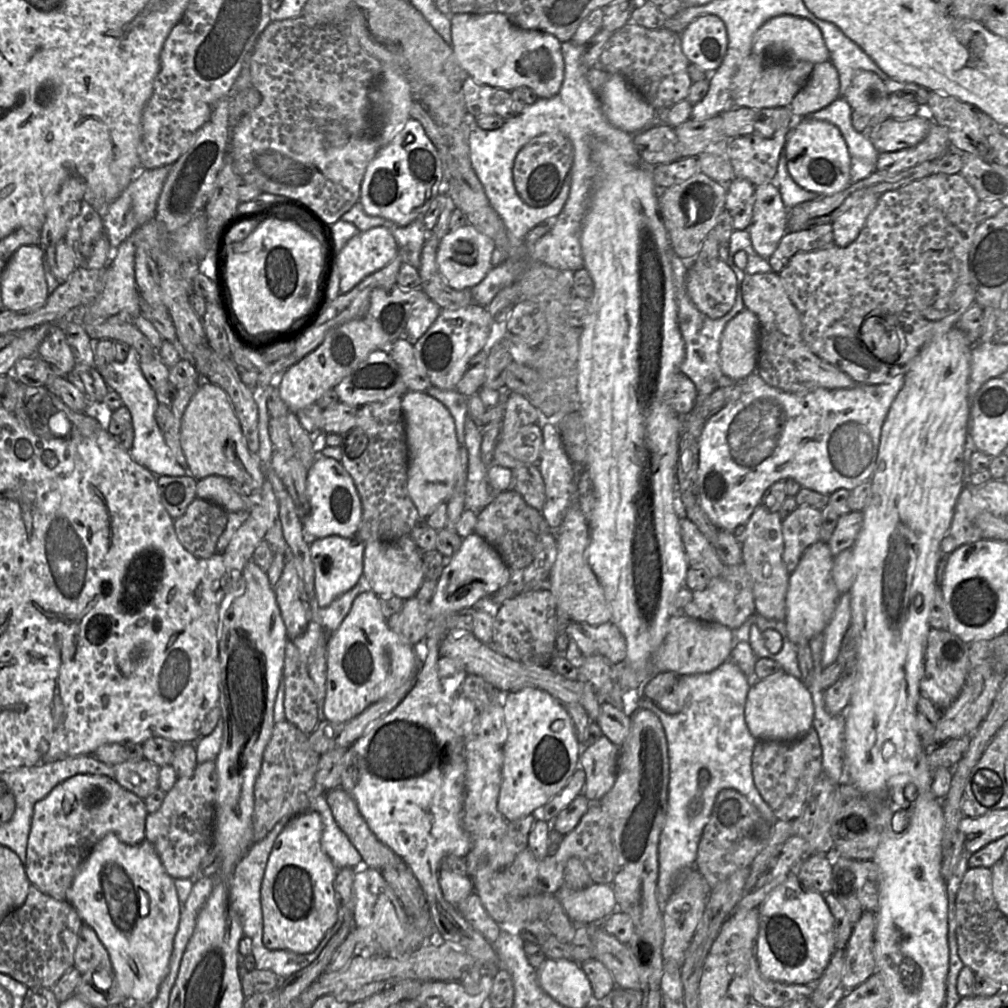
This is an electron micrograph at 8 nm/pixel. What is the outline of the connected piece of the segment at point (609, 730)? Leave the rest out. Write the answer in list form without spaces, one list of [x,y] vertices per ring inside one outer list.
[[[600,702],[595,721],[602,733],[620,748],[630,731],[630,717],[607,702]]]

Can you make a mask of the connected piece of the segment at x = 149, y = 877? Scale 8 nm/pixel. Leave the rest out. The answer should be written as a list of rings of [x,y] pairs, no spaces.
[[[108,833],[93,847],[79,867],[66,892],[66,901],[76,909],[83,923],[94,929],[107,949],[118,985],[129,1002],[152,1003],[169,972],[183,905],[174,880],[162,865],[154,846],[147,840],[128,845],[115,834]]]

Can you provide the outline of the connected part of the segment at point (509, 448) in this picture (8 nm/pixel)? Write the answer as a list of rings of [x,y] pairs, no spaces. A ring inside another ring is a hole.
[[[539,423],[523,426],[511,439],[498,439],[493,463],[510,469],[537,464],[543,449],[543,432]]]

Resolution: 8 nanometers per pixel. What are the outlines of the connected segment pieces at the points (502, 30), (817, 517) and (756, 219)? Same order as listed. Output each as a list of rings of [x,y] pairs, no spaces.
[[[499,12],[485,14],[451,14],[452,48],[461,68],[476,82],[512,91],[527,86],[538,98],[551,98],[560,90],[564,78],[562,42],[552,34],[540,30],[526,30],[514,25]]]
[[[797,506],[782,521],[783,563],[791,574],[803,553],[820,541],[821,511],[812,506]]]
[[[775,178],[755,186],[753,217],[746,229],[753,248],[764,259],[768,260],[787,232],[788,212]]]

